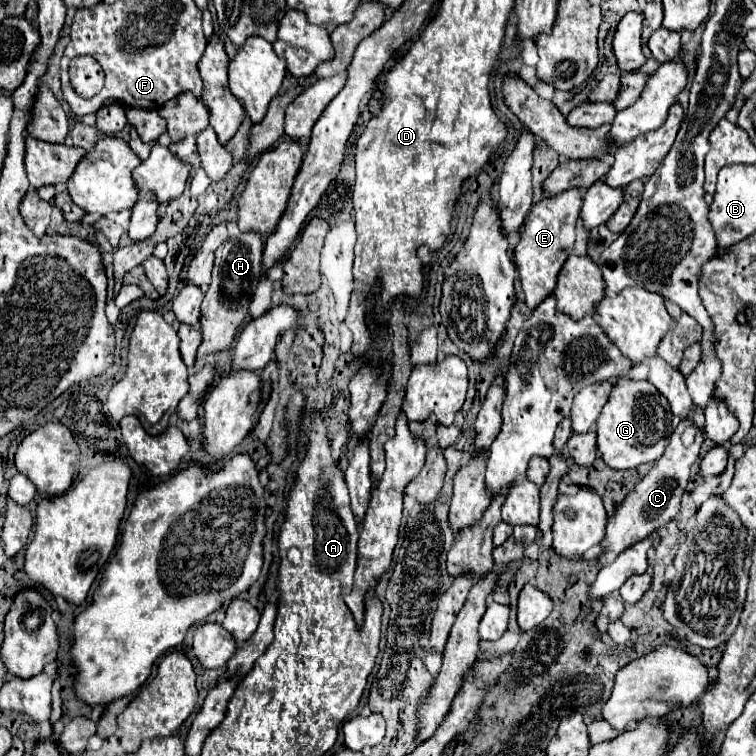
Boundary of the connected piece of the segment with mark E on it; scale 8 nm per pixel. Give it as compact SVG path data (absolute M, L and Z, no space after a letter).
M569 189L569 191L561 191L555 197L543 197L527 215L521 239L513 251L513 261L519 273L523 301L531 309L535 309L555 289L557 275L565 259L573 251L579 209L581 209L581 189Z

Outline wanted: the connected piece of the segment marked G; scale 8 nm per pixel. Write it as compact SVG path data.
M619 379L597 419L597 449L611 469L633 469L641 463L655 463L673 433L669 401L649 383Z

